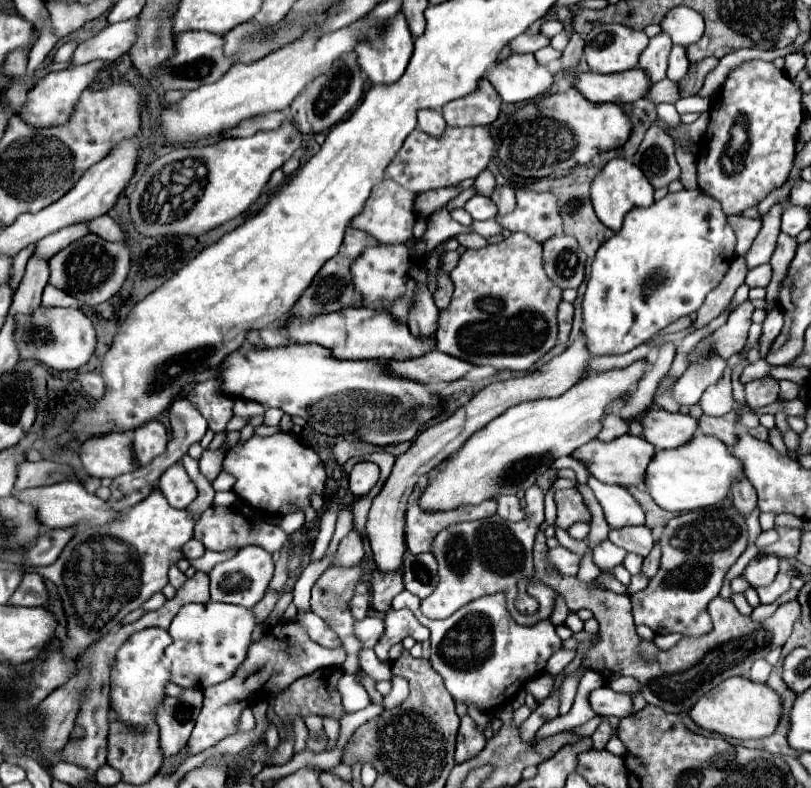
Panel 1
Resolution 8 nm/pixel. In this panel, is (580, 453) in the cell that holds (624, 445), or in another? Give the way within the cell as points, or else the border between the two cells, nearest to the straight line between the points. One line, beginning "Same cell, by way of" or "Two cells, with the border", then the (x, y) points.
Same cell, by way of (601, 449)

